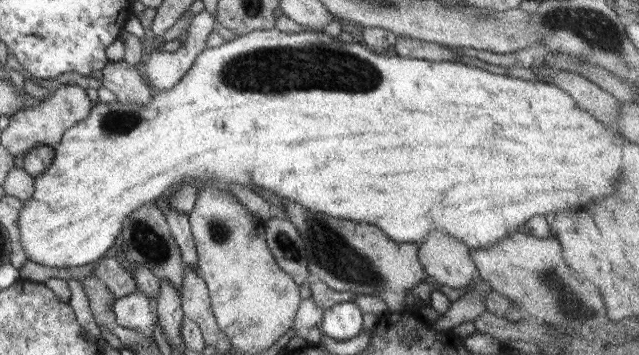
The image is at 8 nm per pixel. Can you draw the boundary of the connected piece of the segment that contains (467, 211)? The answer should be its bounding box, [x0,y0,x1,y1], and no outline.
[18,28,623,269]

